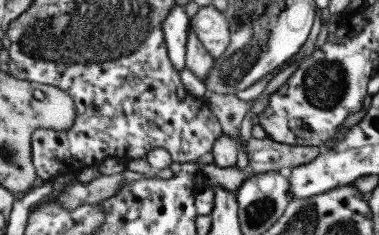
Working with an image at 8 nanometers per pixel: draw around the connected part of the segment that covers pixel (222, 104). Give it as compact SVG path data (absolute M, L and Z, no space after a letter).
M219 93L208 94L206 102L210 104L211 112L219 120L222 134L235 138L239 143L241 122L243 122L246 113L249 113L251 103L239 100L234 94Z

